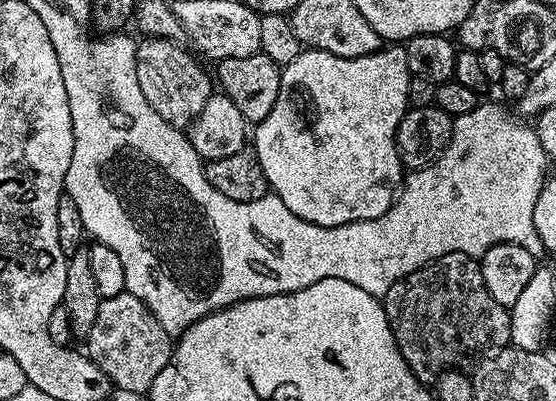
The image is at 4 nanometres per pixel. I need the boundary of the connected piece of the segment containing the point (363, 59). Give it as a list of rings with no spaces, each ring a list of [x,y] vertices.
[[[388,45],[382,47],[378,52],[368,56],[342,57],[331,55],[330,52],[321,49],[305,48],[293,59],[290,64],[281,68],[280,86],[278,87],[278,103],[274,103],[270,115],[262,119],[254,129],[254,148],[258,155],[258,163],[262,163],[262,175],[266,175],[269,190],[298,219],[306,219],[306,223],[315,225],[345,225],[351,221],[365,221],[366,219],[378,219],[390,211],[392,202],[396,199],[396,194],[402,188],[402,182],[406,176],[404,162],[400,159],[400,152],[396,146],[396,132],[402,123],[404,114],[408,112],[408,87],[411,81],[409,64],[406,63],[406,53],[403,46]]]

